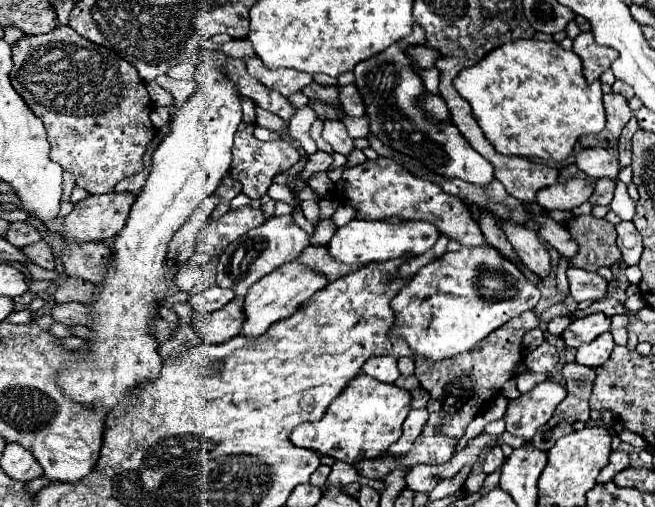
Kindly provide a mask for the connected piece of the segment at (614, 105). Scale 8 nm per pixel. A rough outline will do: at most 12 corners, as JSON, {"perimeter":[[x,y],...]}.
{"perimeter":[[604,94],[606,128],[598,136],[582,136],[580,144],[610,148],[634,116],[628,100]]}

